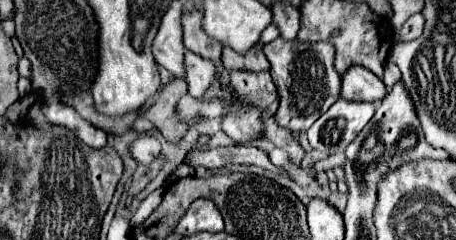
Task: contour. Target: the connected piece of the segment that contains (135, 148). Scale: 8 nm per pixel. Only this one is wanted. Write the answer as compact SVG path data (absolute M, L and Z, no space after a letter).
M141 135L131 145L131 155L143 165L149 165L159 155L159 151L161 151L161 143L153 135Z

